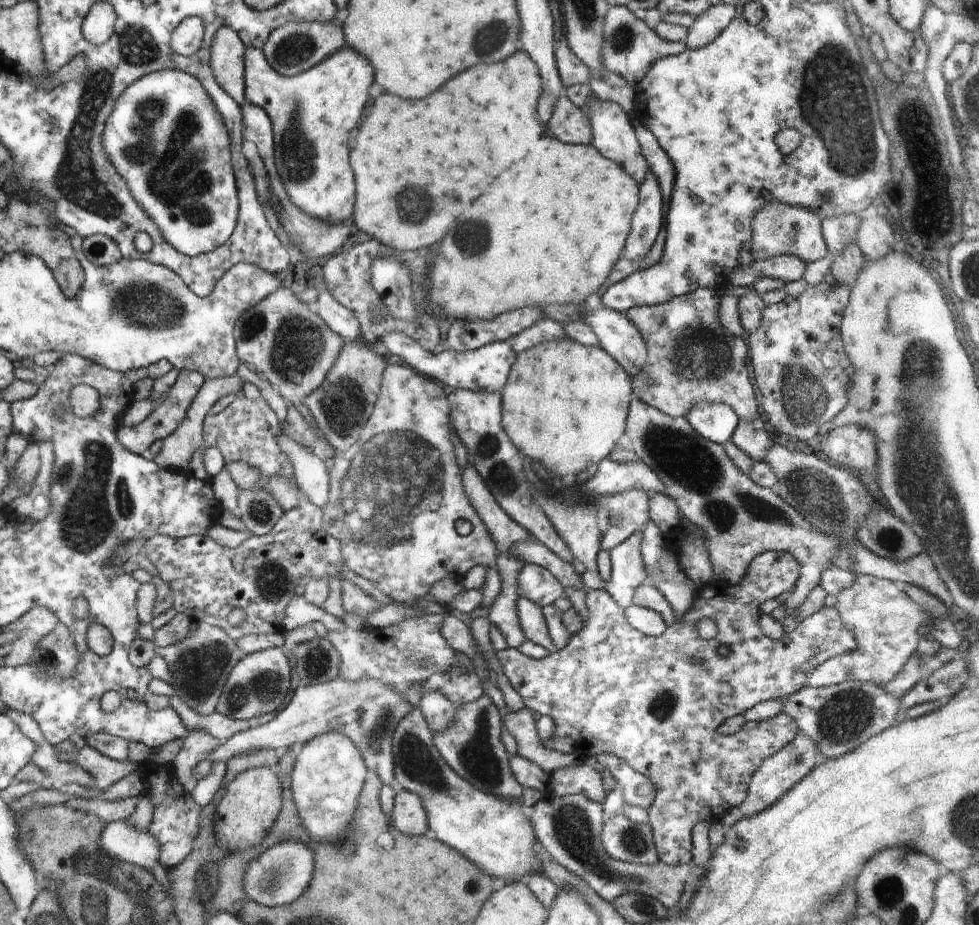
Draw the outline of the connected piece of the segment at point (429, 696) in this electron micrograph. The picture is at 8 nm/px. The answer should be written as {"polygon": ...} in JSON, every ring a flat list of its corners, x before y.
{"polygon":[[440,692,422,694,418,708,423,712,430,730,436,735,449,727,457,711,455,704]]}

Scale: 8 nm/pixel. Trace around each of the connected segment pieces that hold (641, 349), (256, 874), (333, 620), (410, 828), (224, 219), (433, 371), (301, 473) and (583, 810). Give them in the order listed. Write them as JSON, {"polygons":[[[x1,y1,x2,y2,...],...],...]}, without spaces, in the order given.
{"polygons":[[[596,293,590,294,580,306,585,312,583,320,592,327,593,333,598,337,599,346,614,358,630,378,636,378,647,364,649,357,649,348,640,331,628,320,625,313,606,308]],[[291,838,289,841,276,843,245,866,243,889,248,897,264,907,292,904,304,894,311,883,313,864,313,852,303,842]],[[297,592,288,603,284,618,280,620,280,624,282,624,285,631,310,625,314,621,322,622,329,631,335,631,341,623,341,620,334,615,327,613,323,608,309,603,303,595]],[[402,788,394,795,390,820,394,828,410,836,426,834,429,829,428,817,421,798]],[[162,69,128,85,108,118,103,146,115,169,128,182,137,203,160,227,165,241,179,253,197,257,218,248,231,237,238,222,239,198,229,132,197,78,181,70]],[[391,332,382,334,380,340,394,355,396,361,406,364,427,378,440,382,447,391,453,389,468,389,473,391,488,391,500,393,509,377,510,369,516,360,516,352,510,341,493,342,479,349,457,351,442,346,435,352,424,350,415,340,404,333]],[[283,432,277,439,280,450,293,464,294,482,299,492,306,495,308,500,319,507,323,507,329,497,329,472,324,460,296,443,287,432]],[[546,795,531,807,533,831,537,841,546,848,552,860,568,872,580,877,601,899,613,903,624,893,636,893,655,898,664,908,674,908,682,896,685,882,692,877,701,878,705,869,692,863,687,865,639,865,617,861,606,854,601,832,607,816,603,804,582,795]]]}

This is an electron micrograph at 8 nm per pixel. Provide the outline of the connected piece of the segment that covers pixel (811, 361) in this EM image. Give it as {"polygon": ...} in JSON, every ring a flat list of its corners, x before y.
{"polygon":[[836,284,836,287,826,291,819,286,808,285,802,294,787,294,783,301,764,306,761,325,749,333,749,357,754,368,752,377,756,379,756,386,762,394,759,399,762,416,765,422,769,422,769,430,794,436,800,446,818,435,822,424,833,420,846,406,853,367,843,347,840,325,850,293,851,289,846,285]]}

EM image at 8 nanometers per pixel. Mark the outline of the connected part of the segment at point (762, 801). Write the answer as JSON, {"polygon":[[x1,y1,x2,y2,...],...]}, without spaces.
{"polygon":[[802,732,794,737,782,750,765,758,760,768,751,776,746,798,739,809,744,817,760,814,775,802,778,802,795,784,798,784,818,763,819,755,815,742]]}

